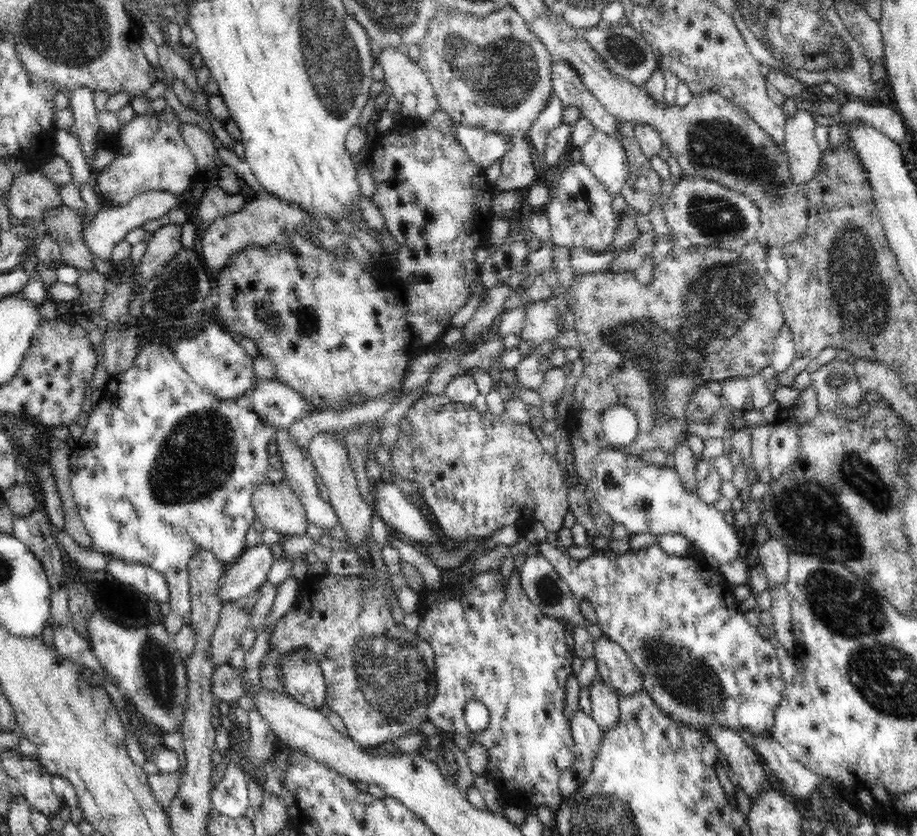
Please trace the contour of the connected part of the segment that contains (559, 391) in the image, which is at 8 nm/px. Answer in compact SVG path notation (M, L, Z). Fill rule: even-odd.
M551 367L545 372L543 384L538 390L542 399L541 410L544 412L546 421L553 421L557 418L556 406L563 398L564 388L566 388L566 372L562 367Z

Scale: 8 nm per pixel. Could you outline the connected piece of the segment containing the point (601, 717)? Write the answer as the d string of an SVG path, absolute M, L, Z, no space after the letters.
M600 676L590 682L588 689L591 694L591 717L603 731L610 730L620 718L618 695L606 686Z

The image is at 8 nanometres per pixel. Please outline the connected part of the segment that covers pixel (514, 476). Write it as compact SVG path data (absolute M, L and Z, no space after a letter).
M443 394L424 395L414 402L407 416L400 422L402 434L398 450L391 456L392 466L402 478L418 482L420 496L426 500L434 528L444 532L446 538L464 542L470 536L485 540L494 530L508 524L528 524L530 520L542 525L547 532L559 532L564 527L568 510L565 481L555 457L548 455L534 430L528 425L514 424L508 414L494 417L489 411L483 414L470 406L451 402Z

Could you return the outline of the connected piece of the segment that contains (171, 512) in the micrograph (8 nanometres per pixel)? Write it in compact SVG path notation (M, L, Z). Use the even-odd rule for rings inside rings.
M148 340L148 342L139 342L135 361L128 370L119 375L113 375L108 383L101 388L103 399L97 406L92 407L88 414L88 424L84 428L82 437L78 440L82 448L82 456L70 456L69 475L70 486L73 492L74 502L78 506L78 512L86 527L86 533L92 539L92 546L104 556L113 556L124 562L135 562L143 564L157 570L165 578L169 588L169 613L165 616L165 627L167 633L172 639L176 632L184 624L184 614L188 613L191 607L191 598L189 595L189 574L188 562L200 549L211 550L216 558L223 563L230 562L238 558L245 551L245 537L250 526L255 520L254 507L252 507L252 496L254 490L268 481L267 473L270 470L270 454L272 454L272 438L277 431L282 429L290 430L295 423L309 413L313 413L313 406L309 406L296 390L290 386L285 386L276 379L261 379L256 388L249 391L248 394L239 398L222 401L213 397L209 393L204 393L191 379L188 372L184 371L178 363L175 351L172 351L166 344Z

